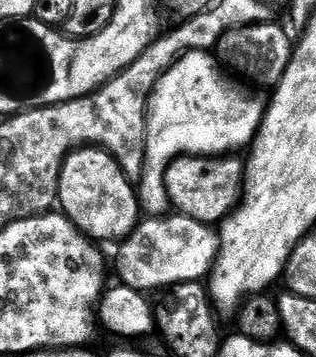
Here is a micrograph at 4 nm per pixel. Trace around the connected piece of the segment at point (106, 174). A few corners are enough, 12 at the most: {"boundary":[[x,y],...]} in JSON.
{"boundary":[[72,149],[58,209],[96,243],[141,222],[133,182],[111,154]]}

